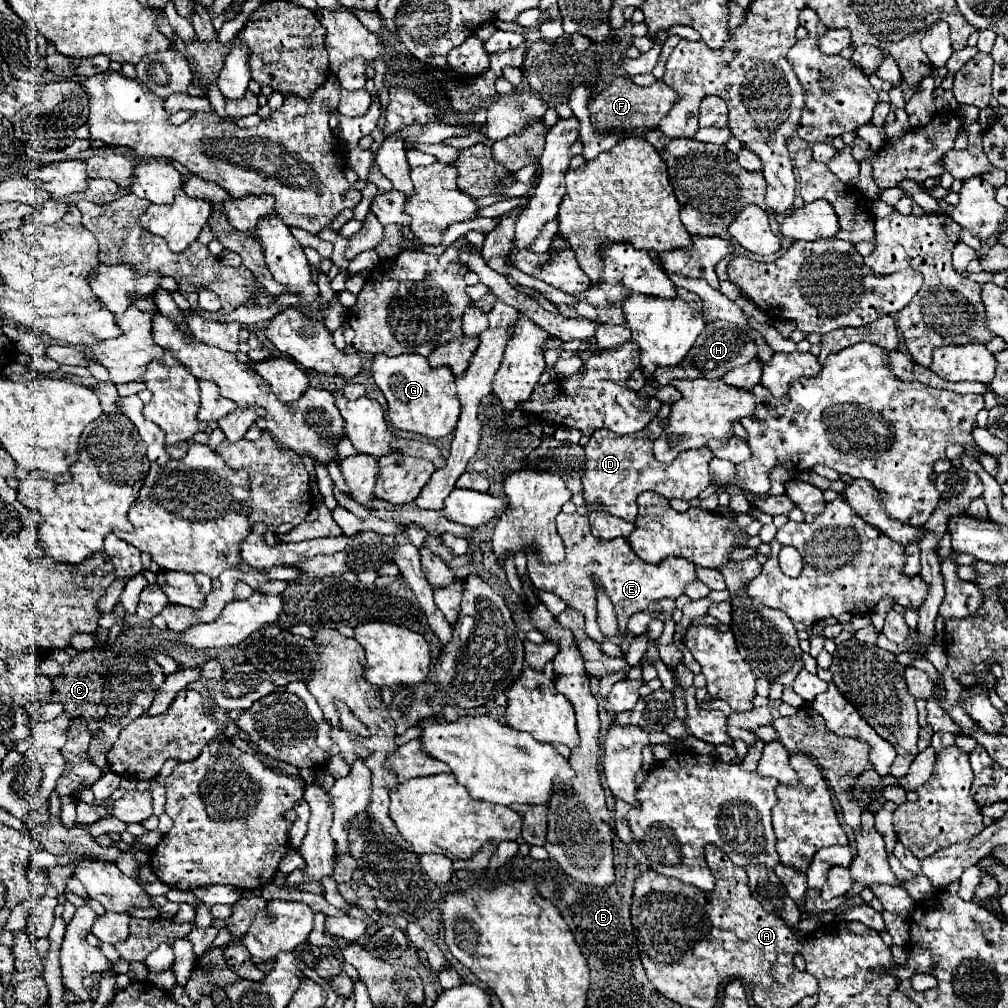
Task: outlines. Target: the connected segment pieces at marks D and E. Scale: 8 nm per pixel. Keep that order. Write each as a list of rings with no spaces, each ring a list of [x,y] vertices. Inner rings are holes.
[[[653,418],[641,432],[633,436],[621,436],[609,432],[607,428],[599,428],[591,434],[585,444],[587,470],[583,474],[583,490],[587,504],[603,504],[605,510],[613,516],[633,522],[637,518],[637,496],[645,490],[653,490],[663,494],[667,500],[693,500],[703,492],[711,480],[707,474],[707,466],[713,458],[711,450],[697,448],[683,452],[671,464],[663,464],[653,456],[653,442],[665,428],[665,418]]]
[[[561,512],[557,518],[559,536],[565,544],[565,560],[551,564],[549,568],[539,566],[533,556],[527,556],[527,572],[531,576],[531,582],[537,590],[547,590],[557,594],[567,602],[567,606],[579,610],[585,616],[585,632],[595,642],[615,642],[621,644],[625,638],[627,622],[633,614],[647,610],[647,606],[661,598],[679,598],[685,594],[685,586],[691,582],[697,582],[697,572],[693,564],[687,560],[665,560],[665,564],[645,564],[629,546],[627,540],[601,540],[591,534],[587,516],[581,514],[565,514]],[[597,588],[603,590],[615,608],[617,620],[619,620],[619,634],[613,638],[607,638],[599,632],[597,626]]]

